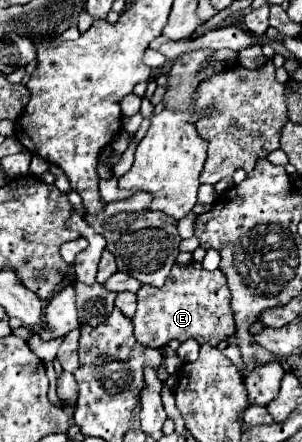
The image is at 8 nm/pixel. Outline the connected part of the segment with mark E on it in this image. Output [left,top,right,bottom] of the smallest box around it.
[132,263,236,347]

